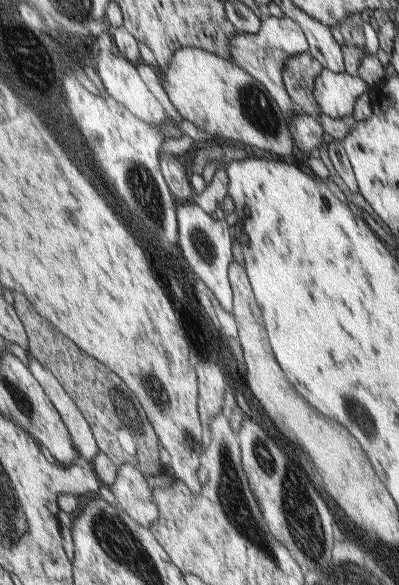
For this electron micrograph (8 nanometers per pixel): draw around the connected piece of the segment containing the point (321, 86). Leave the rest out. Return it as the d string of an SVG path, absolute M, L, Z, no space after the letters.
M323 69L315 79L313 96L322 110L321 114L341 119L353 112L355 100L368 90L368 84L360 75L351 76L346 71L341 74Z

